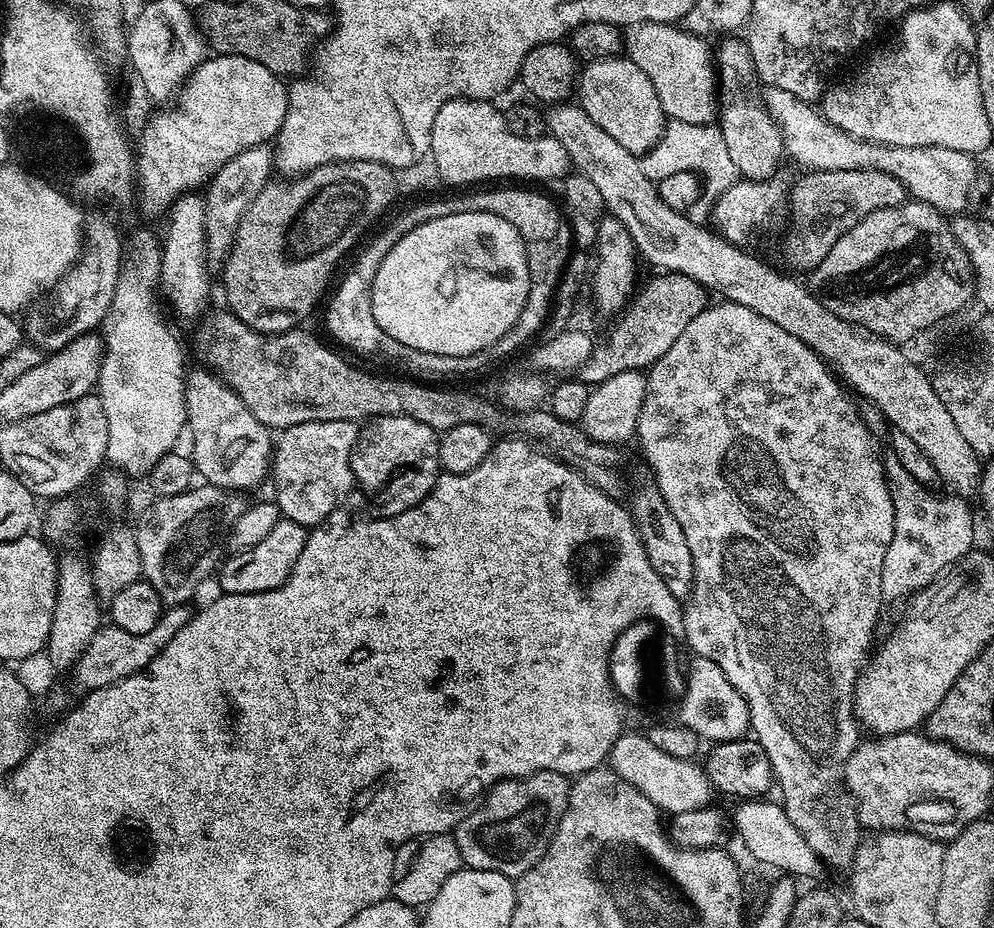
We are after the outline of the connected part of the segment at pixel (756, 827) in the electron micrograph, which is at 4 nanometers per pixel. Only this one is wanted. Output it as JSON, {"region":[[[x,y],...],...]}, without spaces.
{"region":[[[757,798],[737,803],[736,820],[734,816],[734,832],[740,835],[742,843],[756,860],[777,868],[777,873],[787,874],[793,878],[812,876],[822,867],[822,861],[807,844],[805,838],[794,825],[789,824],[787,815],[781,805],[767,804],[767,799]]]}

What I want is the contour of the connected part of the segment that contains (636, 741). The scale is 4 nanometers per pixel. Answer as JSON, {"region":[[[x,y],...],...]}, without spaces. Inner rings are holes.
{"region":[[[622,734],[617,738],[610,757],[612,771],[617,772],[627,784],[633,784],[642,795],[650,798],[650,802],[654,802],[657,808],[668,814],[689,812],[709,803],[710,785],[699,763],[662,754],[662,750],[656,749],[654,742],[650,742],[647,735],[628,735]]]}

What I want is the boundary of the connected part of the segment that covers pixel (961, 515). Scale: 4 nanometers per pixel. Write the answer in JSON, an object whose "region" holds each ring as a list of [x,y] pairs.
{"region":[[[885,451],[882,459],[890,498],[894,502],[894,534],[886,558],[882,558],[882,593],[885,597],[911,597],[923,588],[929,588],[973,551],[976,528],[972,525],[972,512],[965,497],[955,494],[935,496],[931,487],[918,483],[908,473],[892,451]]]}

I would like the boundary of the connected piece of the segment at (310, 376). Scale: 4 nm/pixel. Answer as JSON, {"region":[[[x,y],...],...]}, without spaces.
{"region":[[[227,310],[209,315],[203,321],[204,325],[196,332],[196,348],[204,355],[204,360],[222,377],[224,383],[230,385],[242,398],[246,410],[258,418],[270,430],[283,430],[301,424],[323,420],[360,420],[378,416],[409,416],[414,422],[422,422],[430,426],[437,434],[446,430],[454,430],[454,426],[473,424],[489,430],[495,429],[500,434],[515,434],[520,438],[527,438],[535,442],[541,449],[547,450],[551,456],[567,464],[568,467],[580,475],[583,480],[589,480],[598,490],[613,498],[619,497],[624,488],[624,472],[620,469],[620,451],[615,444],[603,444],[588,437],[587,432],[579,423],[562,422],[556,415],[549,412],[547,407],[541,406],[530,412],[509,414],[501,410],[495,403],[483,400],[472,392],[459,392],[456,388],[442,388],[431,383],[420,383],[419,380],[401,378],[402,380],[387,380],[384,376],[371,376],[352,364],[347,364],[336,352],[331,352],[320,340],[315,340],[304,330],[280,332],[277,336],[268,336],[264,332],[256,332],[250,326],[233,316]]]}

